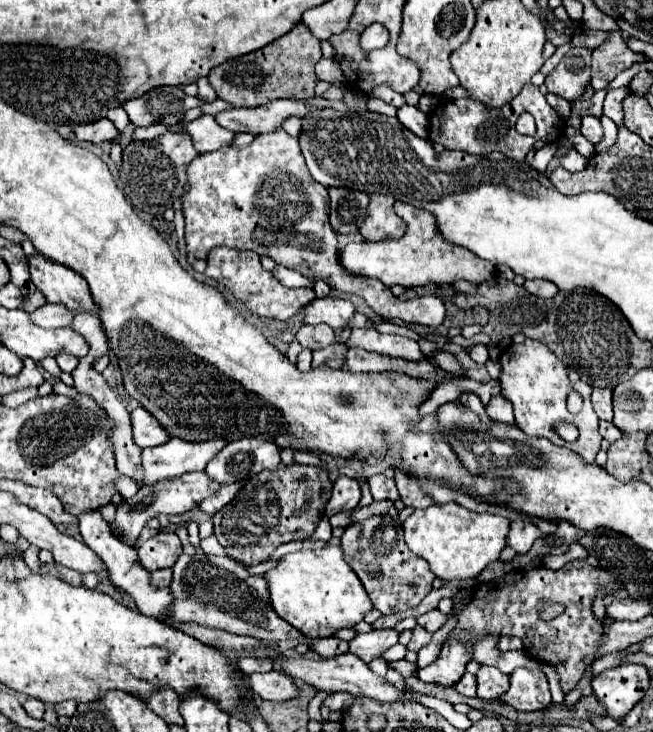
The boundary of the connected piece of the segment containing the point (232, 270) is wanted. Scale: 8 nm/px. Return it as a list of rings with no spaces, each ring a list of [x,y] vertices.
[[[217,247],[215,251],[209,251],[207,255],[207,269],[205,275],[219,285],[227,287],[237,301],[241,301],[253,315],[257,313],[259,317],[275,319],[275,321],[287,321],[293,317],[301,307],[307,305],[315,297],[313,289],[299,287],[299,289],[287,289],[283,287],[269,271],[261,267],[259,255],[253,251],[239,251],[239,249],[229,249],[229,247]]]

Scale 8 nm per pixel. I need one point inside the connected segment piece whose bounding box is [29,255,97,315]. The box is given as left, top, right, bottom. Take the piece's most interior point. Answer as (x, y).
(59, 284)

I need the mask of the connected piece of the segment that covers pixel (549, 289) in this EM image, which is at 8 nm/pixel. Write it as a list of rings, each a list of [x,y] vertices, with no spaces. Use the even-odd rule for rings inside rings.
[[[535,279],[535,281],[525,281],[525,289],[537,297],[543,299],[551,299],[555,297],[555,293],[559,291],[551,281],[543,281],[543,279]]]

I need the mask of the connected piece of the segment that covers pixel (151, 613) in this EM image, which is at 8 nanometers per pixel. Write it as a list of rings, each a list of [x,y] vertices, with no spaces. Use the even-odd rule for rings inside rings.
[[[99,511],[81,513],[81,515],[79,515],[79,531],[81,531],[81,535],[83,535],[83,541],[105,561],[105,565],[107,565],[107,569],[109,569],[109,579],[111,579],[117,587],[121,587],[123,591],[127,591],[127,593],[133,597],[137,609],[139,609],[143,615],[161,621],[161,619],[167,615],[167,611],[169,611],[169,607],[171,607],[171,603],[173,603],[173,593],[171,593],[169,587],[155,589],[155,587],[151,585],[151,573],[139,563],[139,559],[137,559],[137,549],[133,549],[133,547],[129,547],[127,543],[119,541],[119,537],[115,537],[115,535],[111,533],[109,525],[105,523],[105,519],[101,517]]]

